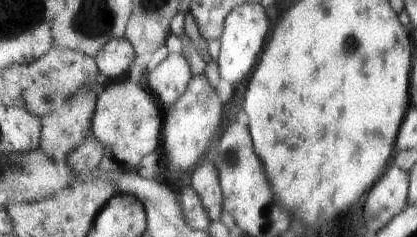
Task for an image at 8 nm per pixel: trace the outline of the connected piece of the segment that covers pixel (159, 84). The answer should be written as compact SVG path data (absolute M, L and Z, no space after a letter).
M185 54L169 56L149 76L150 86L157 92L164 107L169 110L185 96L189 83L193 80L191 62Z

